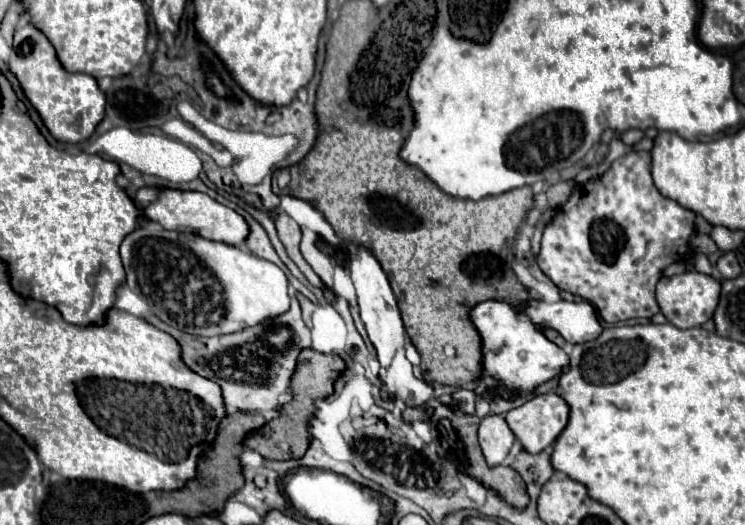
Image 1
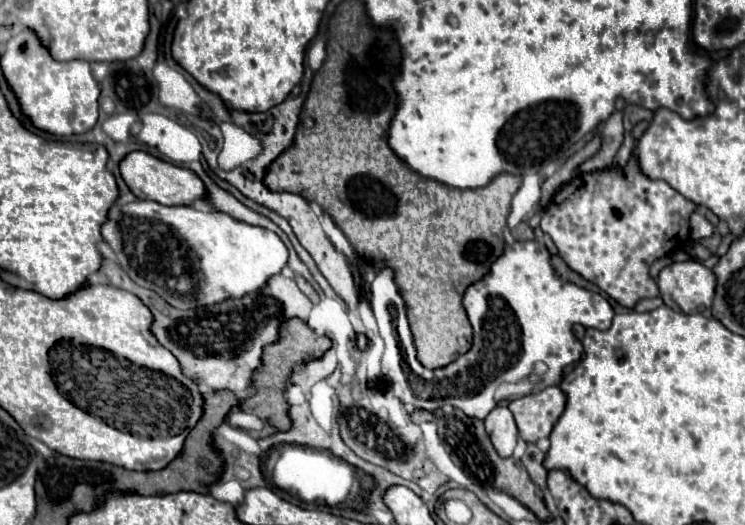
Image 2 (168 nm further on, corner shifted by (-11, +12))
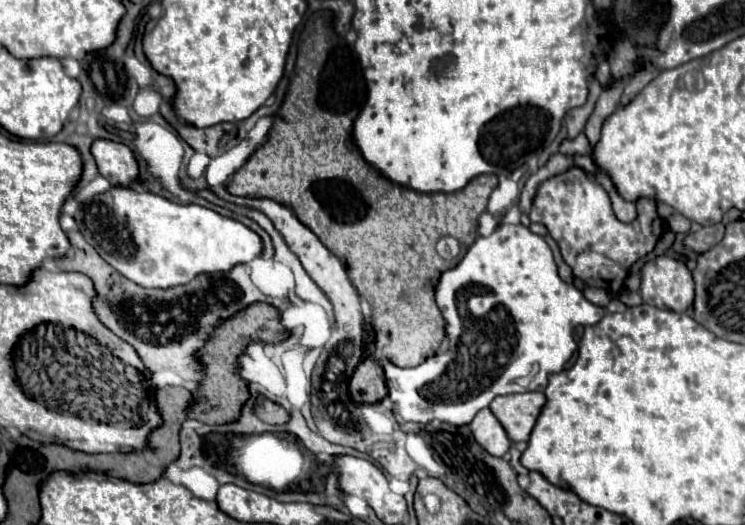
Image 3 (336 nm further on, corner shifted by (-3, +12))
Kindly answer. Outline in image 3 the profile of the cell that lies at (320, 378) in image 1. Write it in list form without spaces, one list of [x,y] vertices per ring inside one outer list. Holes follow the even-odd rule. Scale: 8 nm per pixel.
[[[253,304],[245,312],[237,314],[235,318],[227,320],[223,326],[215,330],[213,340],[207,342],[207,346],[201,352],[201,358],[207,366],[207,372],[205,372],[207,378],[203,380],[199,392],[195,394],[195,404],[189,408],[189,418],[211,424],[211,426],[229,424],[229,422],[239,420],[241,408],[251,398],[251,394],[249,394],[247,382],[239,374],[237,358],[245,354],[251,342],[259,342],[261,338],[271,340],[271,342],[277,342],[277,340],[283,342],[289,338],[289,330],[281,324],[281,316],[275,306]]]

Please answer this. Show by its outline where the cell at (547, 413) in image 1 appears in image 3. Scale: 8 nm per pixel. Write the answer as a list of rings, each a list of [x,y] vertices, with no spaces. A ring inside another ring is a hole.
[[[543,392],[497,396],[489,408],[513,442],[527,442],[547,398]]]

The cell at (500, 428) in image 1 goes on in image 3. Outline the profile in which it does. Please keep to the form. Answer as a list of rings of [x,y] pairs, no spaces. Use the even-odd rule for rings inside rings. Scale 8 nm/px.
[[[483,408],[475,418],[473,422],[469,424],[471,430],[473,430],[473,436],[475,440],[491,454],[491,456],[503,456],[509,446],[511,446],[511,440],[505,432],[505,428],[501,426],[501,422],[495,418],[495,414],[489,410],[489,408]]]

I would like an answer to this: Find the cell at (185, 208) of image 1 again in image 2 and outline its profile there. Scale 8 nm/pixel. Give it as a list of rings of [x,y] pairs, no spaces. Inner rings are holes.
[[[133,150],[127,156],[123,156],[123,160],[119,162],[119,172],[121,172],[121,178],[125,180],[125,184],[129,186],[129,190],[137,198],[143,198],[143,200],[155,200],[159,204],[175,206],[175,204],[201,202],[205,196],[203,182],[191,170],[173,166],[173,164],[163,162],[147,152],[141,152],[141,150]]]

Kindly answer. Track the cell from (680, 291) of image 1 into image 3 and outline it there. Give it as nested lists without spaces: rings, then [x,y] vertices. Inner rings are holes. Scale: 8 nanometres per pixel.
[[[659,256],[641,270],[641,296],[645,304],[687,312],[695,300],[695,282],[685,262]]]

